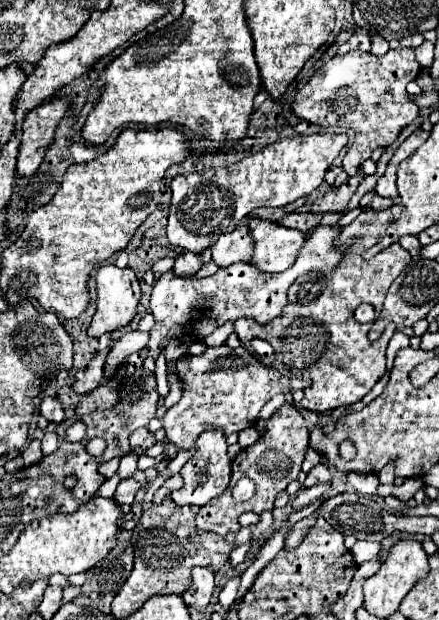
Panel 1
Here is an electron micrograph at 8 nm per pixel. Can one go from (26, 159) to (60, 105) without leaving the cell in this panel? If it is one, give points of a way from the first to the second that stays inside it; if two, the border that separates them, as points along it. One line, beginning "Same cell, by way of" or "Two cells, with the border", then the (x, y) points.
Same cell, by way of (22, 158)

